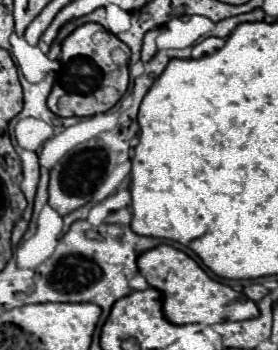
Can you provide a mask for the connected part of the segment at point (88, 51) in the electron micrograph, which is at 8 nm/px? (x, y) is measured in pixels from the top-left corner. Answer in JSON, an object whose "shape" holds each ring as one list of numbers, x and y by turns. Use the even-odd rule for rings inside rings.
{"shape":[[84,23,62,41,60,73,48,97,48,109,58,117,92,117,110,111,126,93,130,49,98,23]]}

